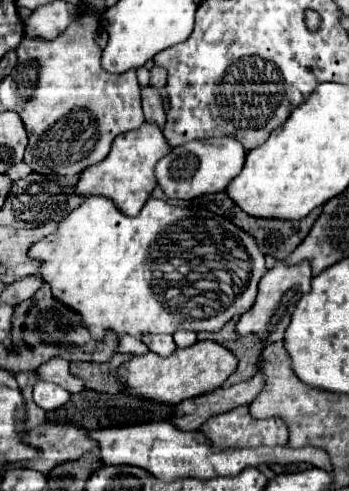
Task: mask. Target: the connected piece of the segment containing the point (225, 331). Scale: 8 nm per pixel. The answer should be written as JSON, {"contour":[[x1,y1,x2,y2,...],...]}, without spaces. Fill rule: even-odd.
{"contour":[[238,316,232,318,220,332,200,332,198,340,212,340,218,342,222,346,226,346,230,352,236,354,238,358,238,368,236,372,228,378,228,382,224,382,222,386,232,386,238,382,244,382,248,378,252,378,258,370,258,362,260,362,260,354,262,354,262,340,256,334,248,334,248,336,238,336,234,326,238,322]]}

